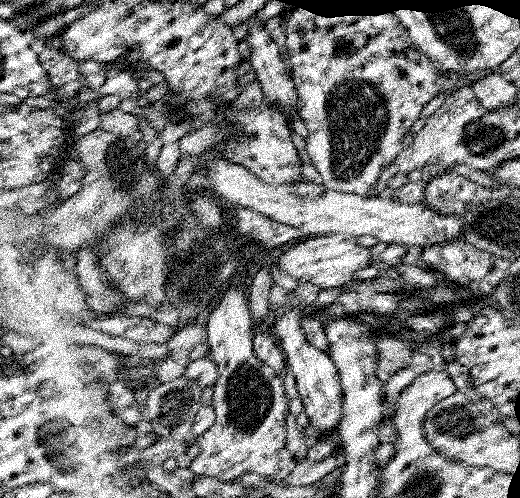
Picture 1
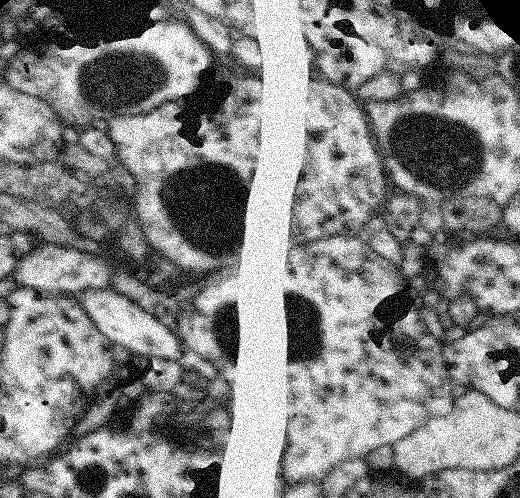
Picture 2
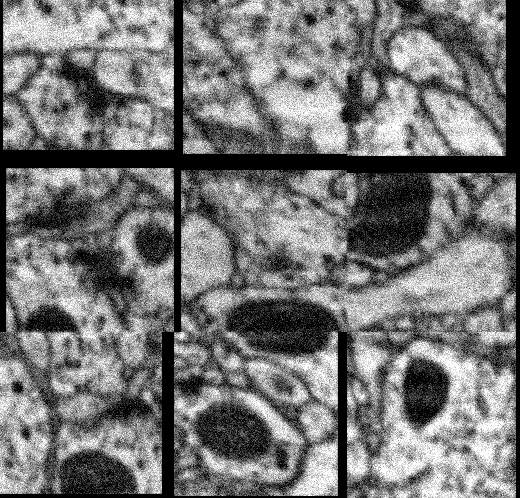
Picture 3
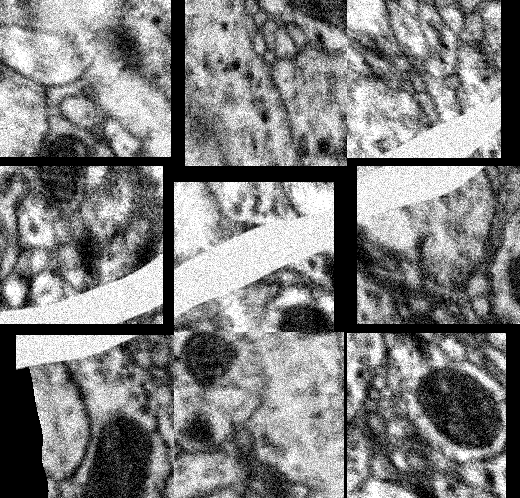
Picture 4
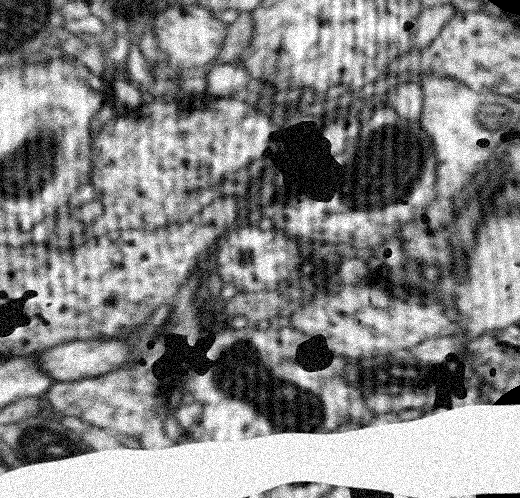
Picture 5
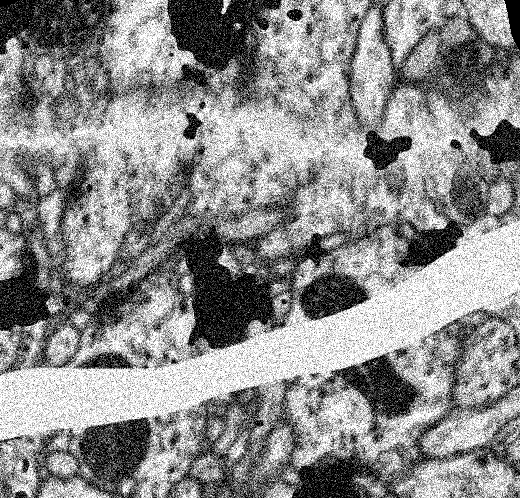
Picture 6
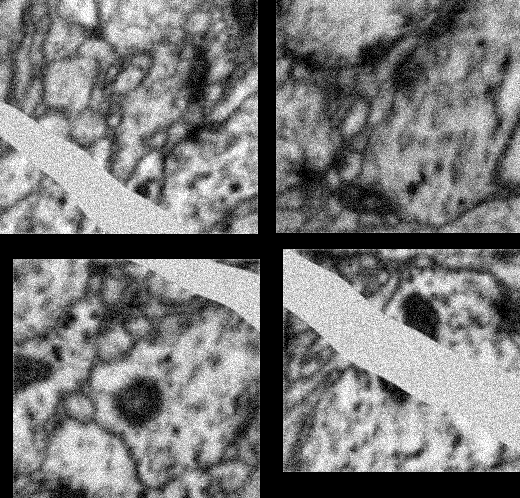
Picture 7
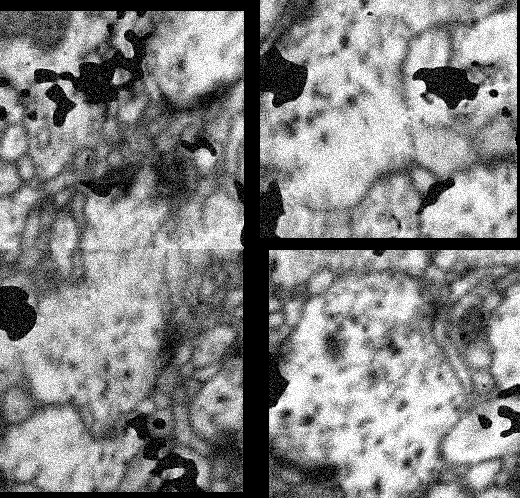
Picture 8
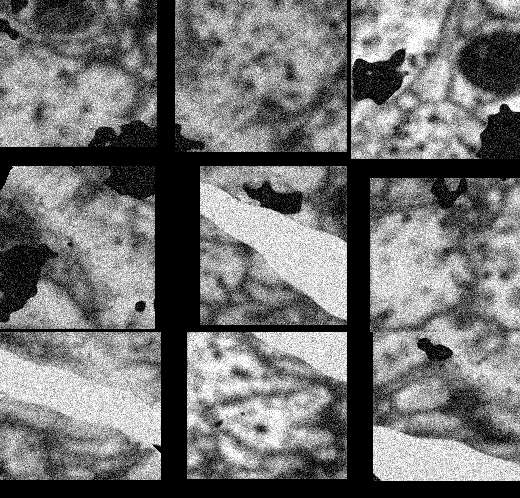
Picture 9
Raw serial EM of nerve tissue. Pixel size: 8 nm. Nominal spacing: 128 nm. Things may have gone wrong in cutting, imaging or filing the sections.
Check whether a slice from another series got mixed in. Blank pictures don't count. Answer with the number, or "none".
1

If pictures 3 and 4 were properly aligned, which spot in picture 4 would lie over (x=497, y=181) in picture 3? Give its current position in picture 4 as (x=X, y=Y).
(x=199, y=446)

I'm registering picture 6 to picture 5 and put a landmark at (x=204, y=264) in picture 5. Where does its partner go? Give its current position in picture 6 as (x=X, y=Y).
(x=229, y=230)

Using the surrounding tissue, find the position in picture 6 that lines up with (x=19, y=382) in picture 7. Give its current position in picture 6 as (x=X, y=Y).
(x=7, y=472)

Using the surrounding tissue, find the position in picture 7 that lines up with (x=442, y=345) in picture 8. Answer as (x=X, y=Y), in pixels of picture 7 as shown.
(x=519, y=343)

